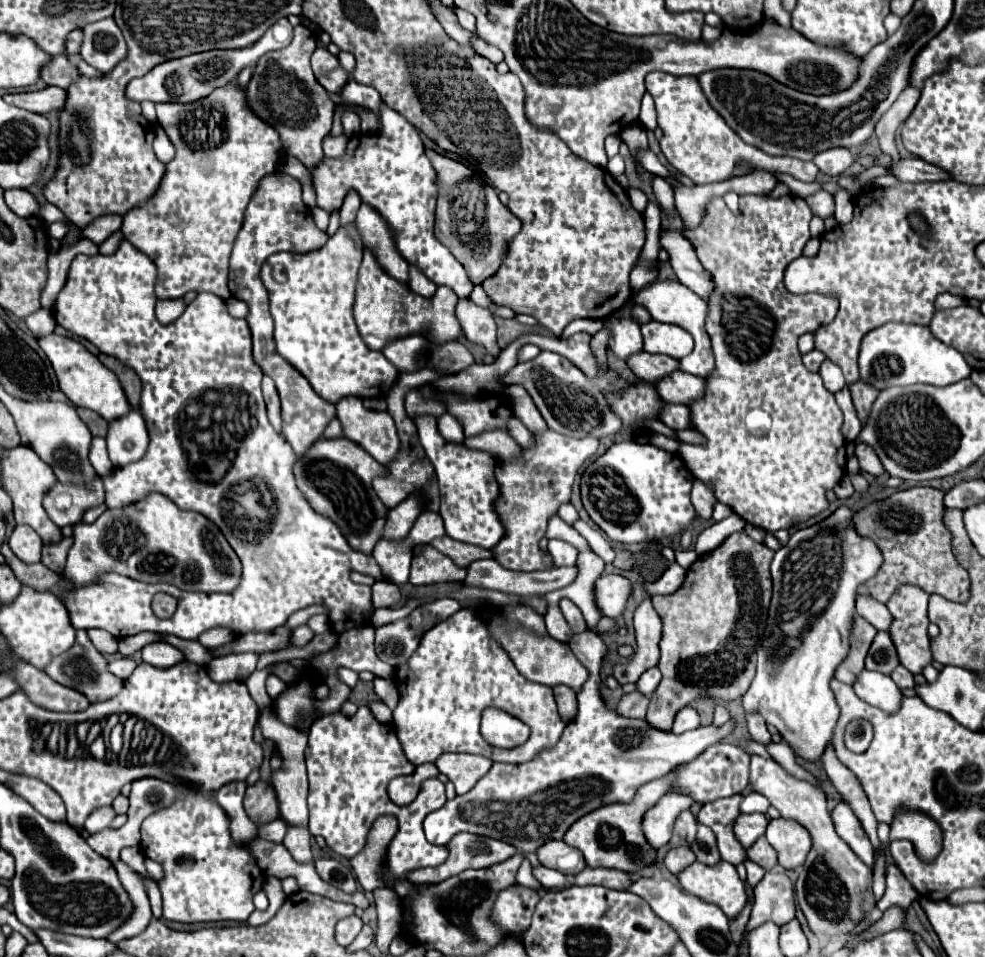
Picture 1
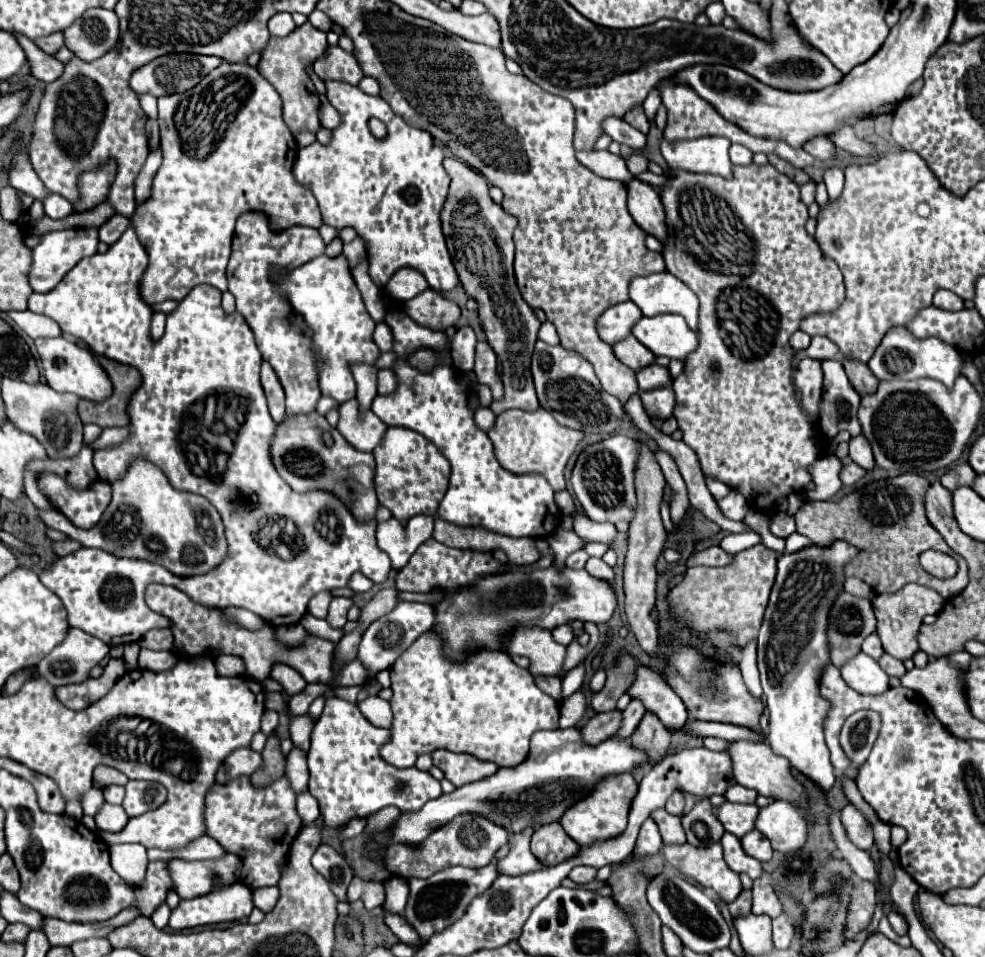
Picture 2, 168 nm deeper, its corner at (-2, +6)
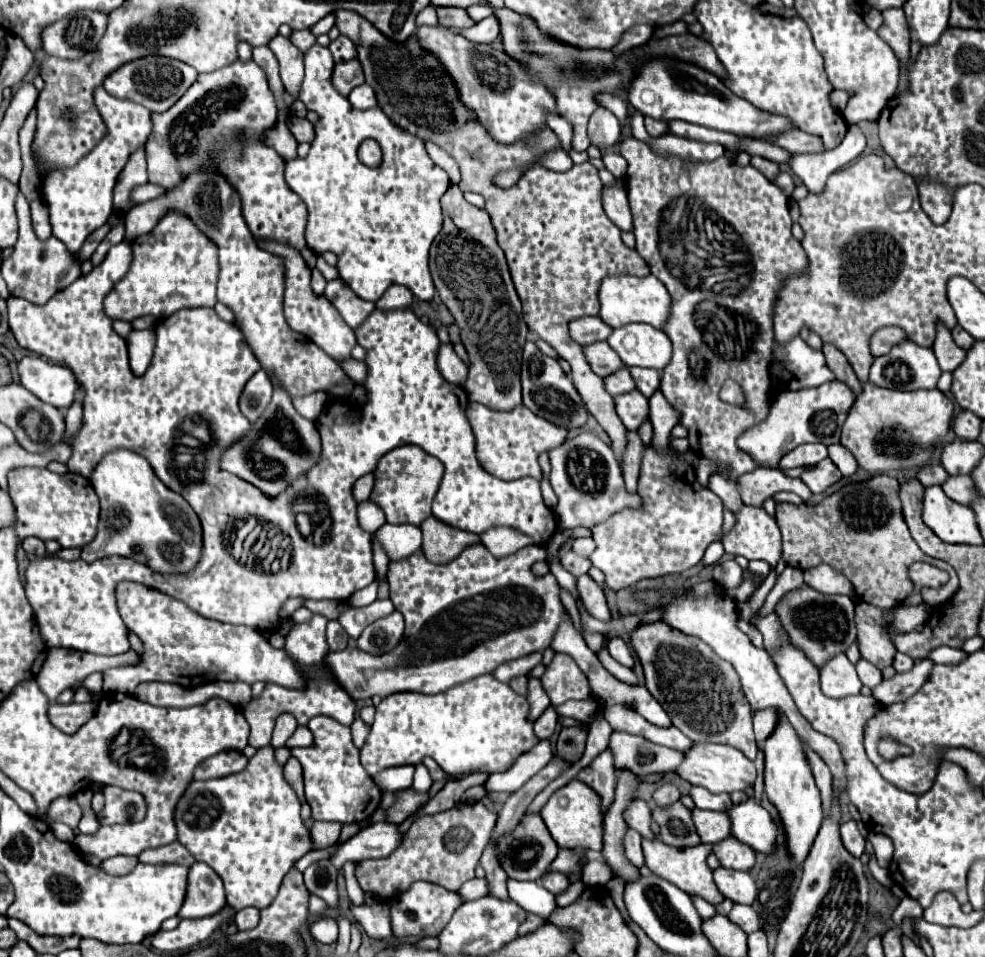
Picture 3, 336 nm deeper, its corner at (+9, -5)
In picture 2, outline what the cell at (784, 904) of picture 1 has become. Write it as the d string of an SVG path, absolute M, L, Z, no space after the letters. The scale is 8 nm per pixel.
M760 878L754 880L752 894L754 894L752 914L768 914L770 918L776 918L776 916L780 916L784 912L784 906L782 906L780 898L776 896L774 888L770 884L762 882Z

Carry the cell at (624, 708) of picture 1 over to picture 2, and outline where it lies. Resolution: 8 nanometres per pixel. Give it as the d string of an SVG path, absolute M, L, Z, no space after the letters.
M610 710L610 712L600 712L590 722L582 728L582 738L588 744L598 744L618 732L622 724L622 710Z

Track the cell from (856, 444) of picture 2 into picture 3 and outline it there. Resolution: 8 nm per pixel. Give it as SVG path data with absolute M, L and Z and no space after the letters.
M829 445L829 459L837 465L837 469L847 477L853 475L857 471L857 461L853 457L853 453L849 449L845 449L843 445Z

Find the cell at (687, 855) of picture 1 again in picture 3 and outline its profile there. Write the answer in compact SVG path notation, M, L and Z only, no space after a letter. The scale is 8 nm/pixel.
M633 799L633 803L625 809L625 823L639 831L643 837L647 839L653 839L657 837L653 831L651 831L651 809L649 809L649 803L643 801L643 799Z

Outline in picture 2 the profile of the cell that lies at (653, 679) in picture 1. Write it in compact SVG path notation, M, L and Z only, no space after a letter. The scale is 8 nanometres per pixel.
M632 698L632 700L630 700L630 704L626 706L626 710L624 710L624 724L620 726L620 730L618 730L616 734L618 734L618 736L622 736L622 738L630 736L630 734L636 730L638 722L642 720L644 712L646 712L646 708L644 708L642 700L640 700L640 698Z

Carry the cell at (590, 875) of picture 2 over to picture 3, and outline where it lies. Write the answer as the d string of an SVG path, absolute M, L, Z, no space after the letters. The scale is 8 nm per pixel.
M553 871L545 873L545 875L539 879L539 883L545 885L545 889L551 891L553 895L563 893L563 891L569 887L569 879L567 879L565 875L561 875L561 873L553 873Z

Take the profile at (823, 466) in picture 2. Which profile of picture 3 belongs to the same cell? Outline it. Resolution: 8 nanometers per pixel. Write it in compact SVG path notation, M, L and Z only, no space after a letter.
M757 469L749 475L737 479L737 489L745 505L761 505L765 499L773 497L779 491L793 491L801 499L809 499L811 491L803 481L783 475L781 469Z

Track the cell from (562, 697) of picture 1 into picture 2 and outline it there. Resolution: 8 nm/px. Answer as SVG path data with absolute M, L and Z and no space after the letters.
M536 676L534 680L542 692L548 692L548 696L552 696L556 700L562 698L562 678L560 676L546 676L546 678Z

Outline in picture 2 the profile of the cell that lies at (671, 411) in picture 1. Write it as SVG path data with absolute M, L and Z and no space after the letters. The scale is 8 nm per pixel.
M656 388L650 392L640 392L640 398L650 418L666 420L672 416L672 410L676 406L676 396L670 388Z

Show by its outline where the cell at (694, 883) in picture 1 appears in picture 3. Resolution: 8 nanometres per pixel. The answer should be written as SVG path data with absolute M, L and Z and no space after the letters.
M643 839L643 853L645 853L645 865L651 869L651 873L675 883L679 889L683 889L689 895L699 895L711 905L717 905L723 901L723 895L713 883L713 871L707 867L707 855L711 853L709 843L699 843L697 847L685 847L675 849L665 845L661 839Z

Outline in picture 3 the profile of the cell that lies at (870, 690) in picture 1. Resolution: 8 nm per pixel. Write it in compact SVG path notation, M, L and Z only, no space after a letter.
M845 653L835 655L819 669L821 675L821 691L827 697L847 697L857 695L863 683L857 677L855 665L847 659Z

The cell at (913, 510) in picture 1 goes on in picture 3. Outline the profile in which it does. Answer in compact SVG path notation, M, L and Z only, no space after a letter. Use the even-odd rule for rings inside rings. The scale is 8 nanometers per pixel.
M873 475L861 483L849 483L837 493L815 505L777 503L775 519L783 535L783 561L797 569L809 569L827 563L841 571L855 587L855 595L877 607L897 607L913 591L907 569L913 561L931 563L949 573L949 581L937 589L923 587L921 595L927 605L937 607L953 597L959 587L955 569L939 559L925 555L913 541L901 513L897 495L899 481L887 475ZM909 557L909 559L907 559Z

